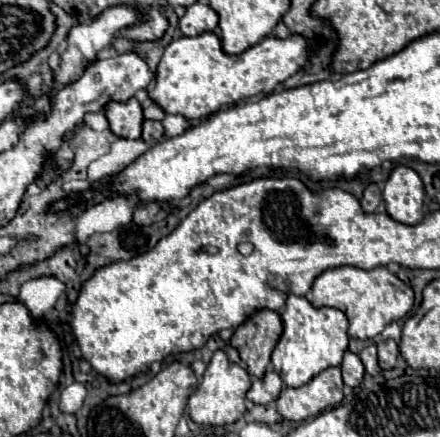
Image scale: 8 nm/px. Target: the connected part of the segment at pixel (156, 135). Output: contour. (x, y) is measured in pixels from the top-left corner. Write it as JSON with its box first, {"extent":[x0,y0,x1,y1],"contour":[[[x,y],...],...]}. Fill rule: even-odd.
{"extent":[140,119,164,145],"contour":[[[144,119],[144,123],[142,123],[142,137],[140,139],[146,145],[150,145],[150,143],[160,141],[162,137],[164,137],[164,129],[162,129],[160,121],[148,121],[148,119]]]}

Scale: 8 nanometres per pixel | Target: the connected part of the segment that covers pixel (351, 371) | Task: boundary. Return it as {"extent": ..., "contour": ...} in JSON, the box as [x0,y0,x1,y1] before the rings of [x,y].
{"extent":[342,351,364,387],"contour":[[[346,351],[344,361],[342,361],[342,377],[344,377],[344,385],[348,385],[348,387],[358,387],[362,383],[364,365],[358,355]]]}

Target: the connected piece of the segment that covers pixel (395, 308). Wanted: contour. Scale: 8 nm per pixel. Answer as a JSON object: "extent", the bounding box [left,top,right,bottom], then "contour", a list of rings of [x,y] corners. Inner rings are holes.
{"extent":[310,267,414,339],"contour":[[[336,267],[316,277],[310,301],[314,307],[334,307],[346,313],[350,321],[350,337],[374,339],[388,323],[400,321],[410,313],[414,305],[414,291],[386,267],[374,267],[368,271],[358,267]]]}

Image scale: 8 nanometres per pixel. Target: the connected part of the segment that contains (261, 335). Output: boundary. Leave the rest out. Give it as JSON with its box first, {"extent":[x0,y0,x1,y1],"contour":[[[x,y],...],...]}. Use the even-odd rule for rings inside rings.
{"extent":[230,309,282,377],"contour":[[[262,309],[234,331],[230,345],[246,363],[248,373],[262,377],[270,365],[270,355],[274,351],[274,343],[278,343],[278,335],[282,335],[280,315],[276,311]]]}

